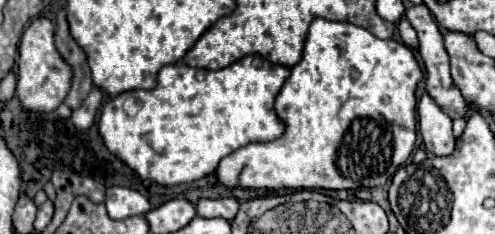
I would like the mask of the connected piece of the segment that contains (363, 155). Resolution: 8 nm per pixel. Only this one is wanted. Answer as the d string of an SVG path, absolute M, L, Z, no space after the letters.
M316 18L310 24L308 30L308 38L306 38L306 46L304 46L304 54L302 60L292 68L286 84L282 86L280 94L276 96L276 112L278 116L286 122L286 132L284 136L272 140L272 142L256 142L256 144L248 144L238 148L236 152L232 152L230 156L226 156L216 174L218 180L224 186L240 186L240 188L266 188L266 190L278 190L278 188L292 188L292 190L356 190L356 188L374 188L374 186L384 186L394 172L406 164L406 160L410 158L412 150L414 150L414 142L416 142L416 88L418 82L422 80L422 70L412 54L412 50L406 44L400 44L392 38L376 38L374 34L370 34L368 30L354 26L350 22L334 22L334 20L326 20L326 18Z

